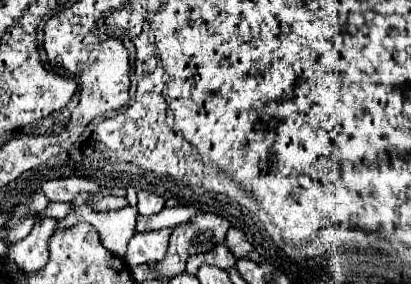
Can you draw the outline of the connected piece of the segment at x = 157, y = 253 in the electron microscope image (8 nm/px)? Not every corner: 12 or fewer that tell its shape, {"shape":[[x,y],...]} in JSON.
{"shape":[[170,229],[132,235],[128,265],[162,261]]}

